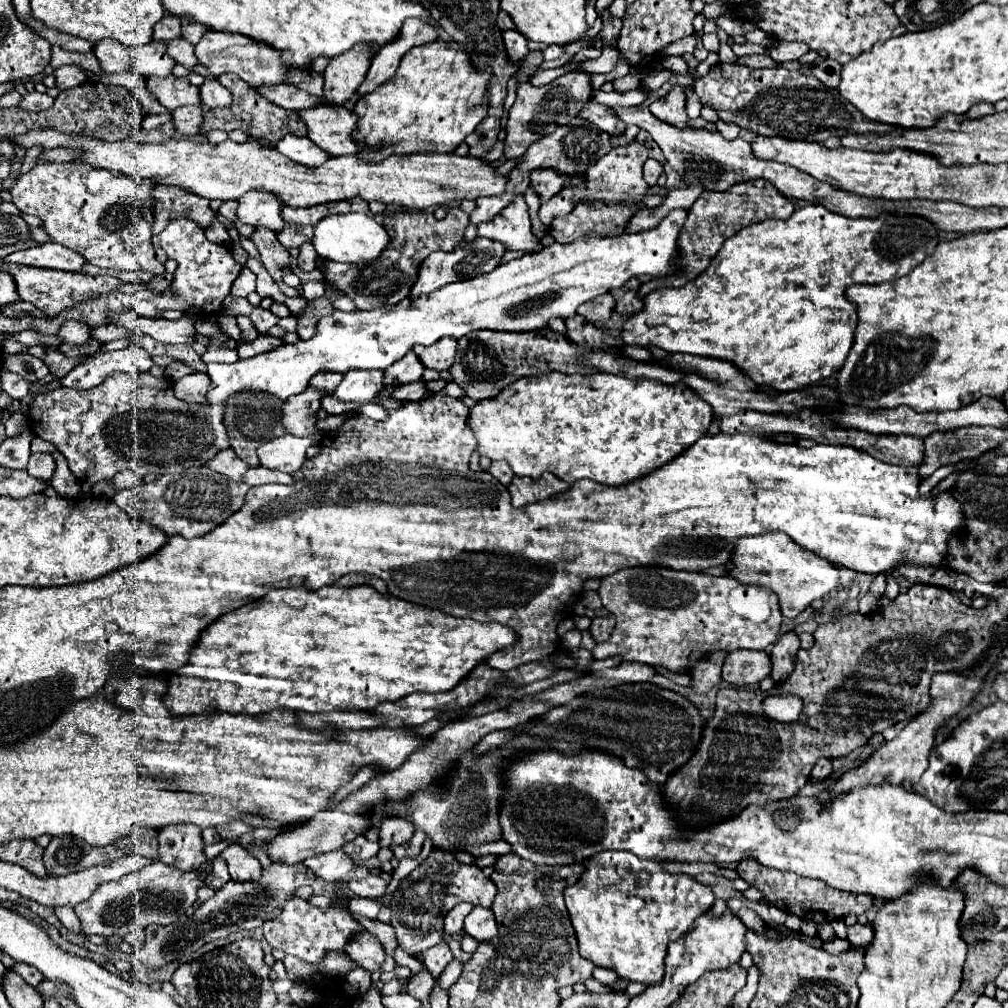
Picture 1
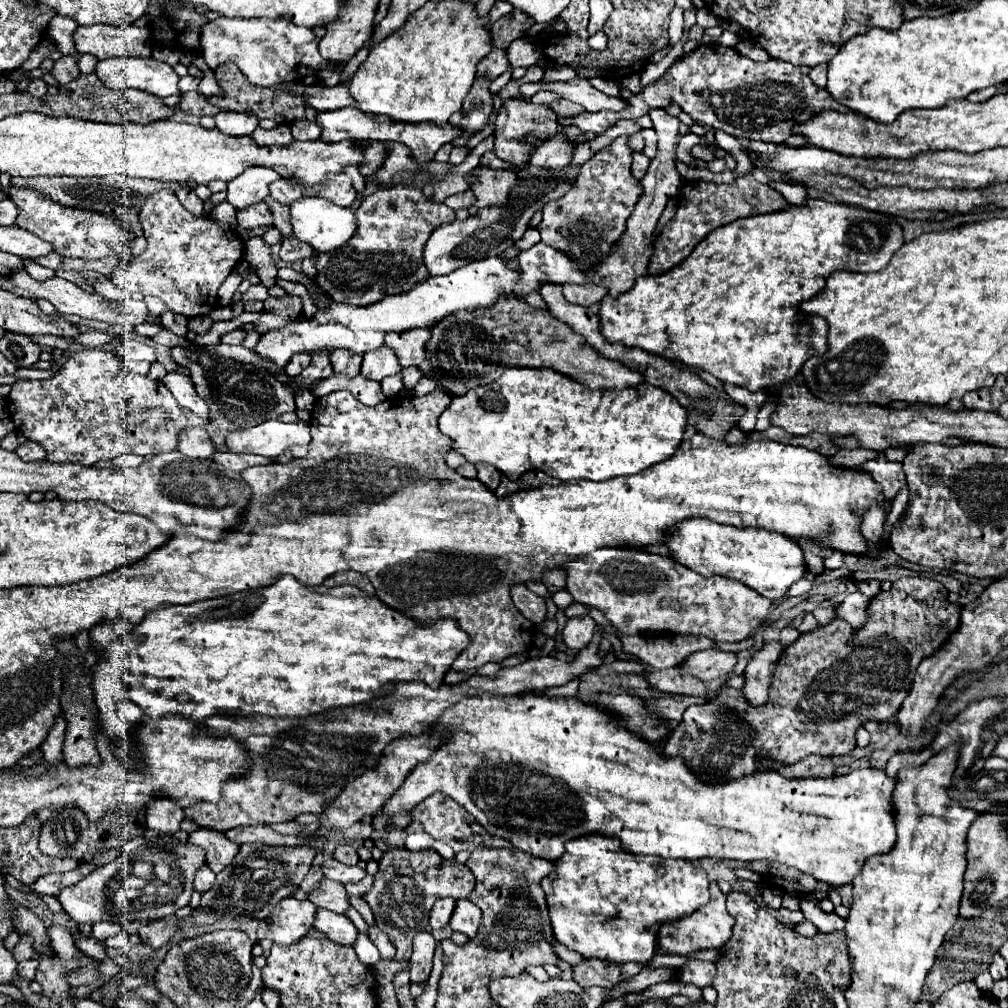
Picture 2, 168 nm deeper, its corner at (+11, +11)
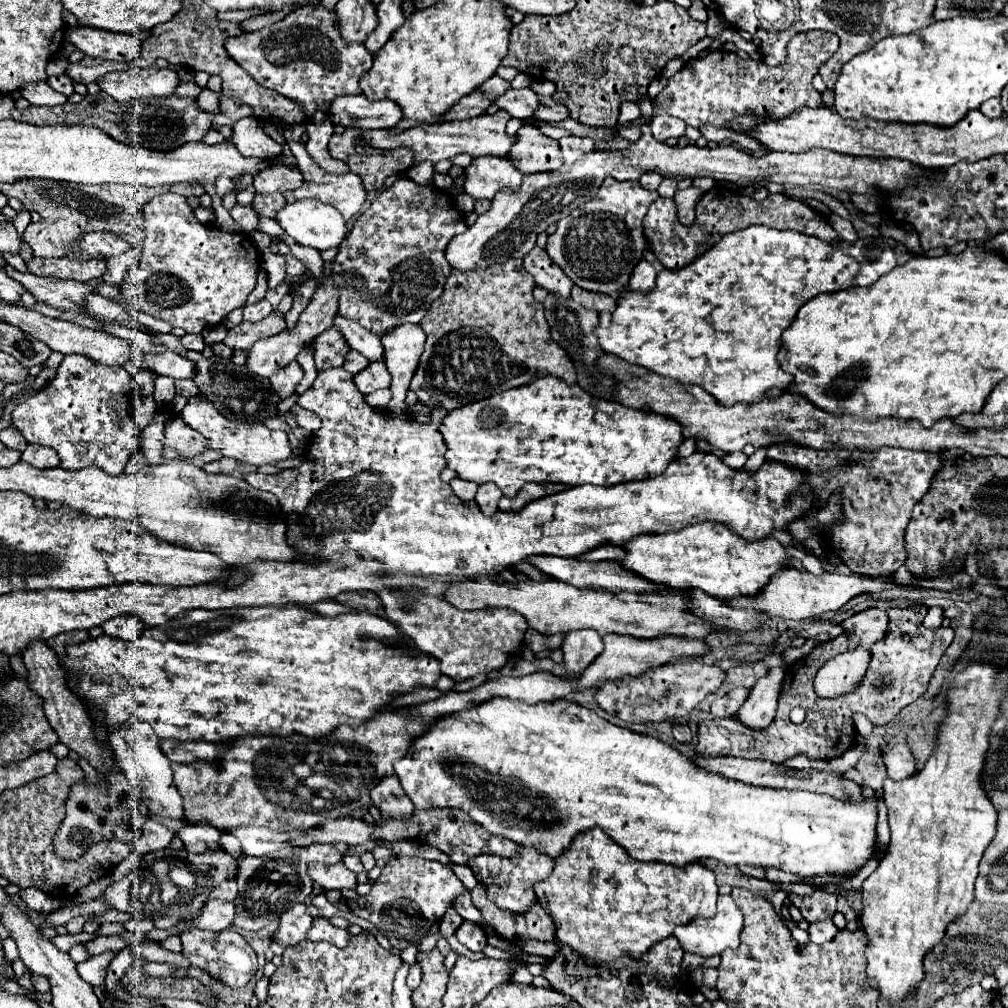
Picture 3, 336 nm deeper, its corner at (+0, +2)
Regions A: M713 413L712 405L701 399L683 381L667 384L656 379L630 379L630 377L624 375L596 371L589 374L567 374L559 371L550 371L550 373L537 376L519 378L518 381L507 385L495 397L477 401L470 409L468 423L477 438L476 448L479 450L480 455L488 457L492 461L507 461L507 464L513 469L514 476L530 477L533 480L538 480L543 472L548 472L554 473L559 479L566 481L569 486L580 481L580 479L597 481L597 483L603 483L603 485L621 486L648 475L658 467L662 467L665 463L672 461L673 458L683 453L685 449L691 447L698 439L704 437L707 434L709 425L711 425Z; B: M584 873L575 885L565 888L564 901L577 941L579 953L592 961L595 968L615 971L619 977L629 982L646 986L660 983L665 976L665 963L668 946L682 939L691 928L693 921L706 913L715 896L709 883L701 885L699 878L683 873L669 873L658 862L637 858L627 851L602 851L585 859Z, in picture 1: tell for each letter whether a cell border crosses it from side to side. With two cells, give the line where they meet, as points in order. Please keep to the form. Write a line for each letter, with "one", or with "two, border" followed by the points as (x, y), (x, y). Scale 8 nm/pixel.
A: one
B: one

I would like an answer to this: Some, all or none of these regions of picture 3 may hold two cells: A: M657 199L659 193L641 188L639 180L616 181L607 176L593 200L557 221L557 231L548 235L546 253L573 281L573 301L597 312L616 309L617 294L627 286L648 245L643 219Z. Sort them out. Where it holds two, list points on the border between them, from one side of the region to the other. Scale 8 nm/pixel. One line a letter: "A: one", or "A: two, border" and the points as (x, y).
A: two, border (574, 286), (603, 292), (615, 297)

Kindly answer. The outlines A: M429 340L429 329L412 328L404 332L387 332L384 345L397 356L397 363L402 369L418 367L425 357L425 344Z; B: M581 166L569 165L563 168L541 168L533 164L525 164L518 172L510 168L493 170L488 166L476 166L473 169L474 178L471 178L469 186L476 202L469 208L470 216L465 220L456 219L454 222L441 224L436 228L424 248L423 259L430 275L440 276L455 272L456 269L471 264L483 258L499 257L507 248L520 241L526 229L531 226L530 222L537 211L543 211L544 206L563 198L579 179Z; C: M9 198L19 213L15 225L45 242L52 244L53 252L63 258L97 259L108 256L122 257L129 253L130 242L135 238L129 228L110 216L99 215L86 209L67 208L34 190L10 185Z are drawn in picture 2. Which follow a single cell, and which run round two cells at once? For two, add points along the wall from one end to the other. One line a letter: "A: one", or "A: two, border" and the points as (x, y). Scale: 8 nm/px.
A: one
B: two, border (517, 172), (516, 180), (503, 203), (482, 207), (470, 215)
C: one

